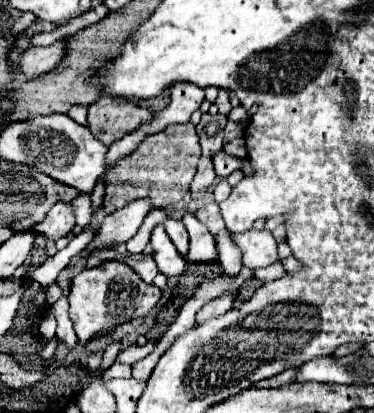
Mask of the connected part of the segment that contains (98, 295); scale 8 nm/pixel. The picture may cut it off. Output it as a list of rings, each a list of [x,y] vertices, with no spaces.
[[[105,261],[93,269],[83,269],[71,281],[69,295],[69,317],[75,325],[75,333],[81,343],[87,343],[101,331],[111,331],[119,323],[129,321],[131,317],[145,317],[151,309],[157,307],[161,289],[145,283],[131,267],[121,261]]]

